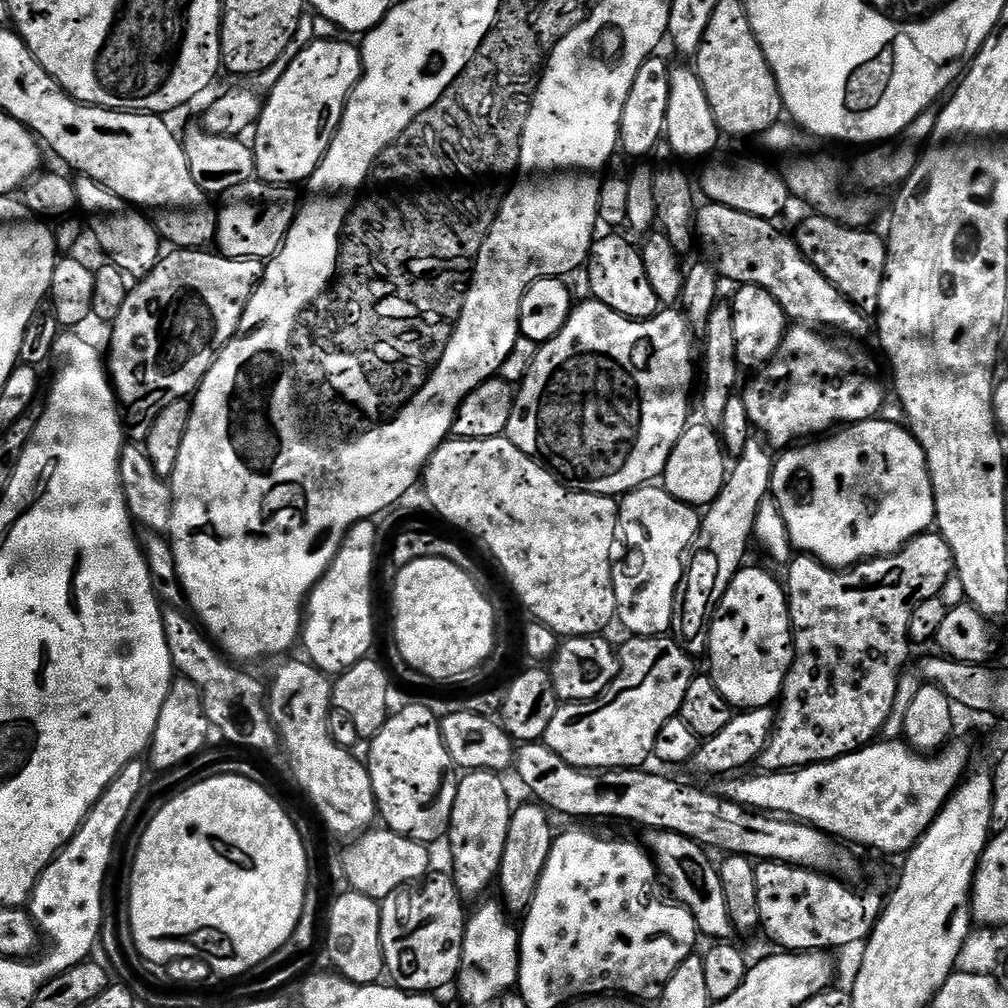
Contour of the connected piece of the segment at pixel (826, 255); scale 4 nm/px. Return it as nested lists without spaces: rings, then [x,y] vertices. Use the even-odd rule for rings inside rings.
[[[812,214],[794,231],[796,245],[816,269],[825,276],[847,300],[861,312],[872,314],[879,309],[880,291],[888,261],[888,246],[883,235],[873,230],[847,228],[837,220]]]

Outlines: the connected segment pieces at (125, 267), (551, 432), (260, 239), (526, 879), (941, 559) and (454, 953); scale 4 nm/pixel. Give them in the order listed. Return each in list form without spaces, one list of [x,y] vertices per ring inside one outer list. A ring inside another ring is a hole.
[[[77,175],[74,183],[79,211],[85,212],[83,215],[90,229],[90,236],[96,239],[97,246],[108,255],[105,257],[129,278],[148,276],[162,255],[162,249],[160,249],[162,237],[152,225],[152,221],[141,209],[132,207],[122,198],[118,198],[118,194],[94,182],[89,176]]]
[[[589,298],[583,302],[577,303],[572,309],[570,318],[566,322],[566,326],[557,334],[552,340],[547,340],[545,344],[539,345],[534,362],[530,366],[530,370],[526,374],[526,378],[521,384],[518,385],[518,391],[516,392],[516,401],[514,402],[514,410],[510,414],[510,422],[508,423],[507,438],[510,442],[514,442],[514,446],[518,446],[518,450],[525,452],[527,456],[535,456],[537,460],[543,462],[555,475],[559,476],[561,480],[567,482],[571,487],[582,492],[593,492],[599,496],[611,496],[613,498],[623,497],[629,492],[633,492],[636,488],[643,488],[651,485],[653,482],[659,481],[664,475],[664,467],[666,462],[670,458],[670,454],[674,450],[674,446],[678,442],[678,438],[683,434],[685,428],[690,423],[690,417],[688,417],[688,395],[692,392],[692,375],[697,375],[698,372],[698,344],[692,341],[692,331],[694,331],[693,325],[690,323],[687,315],[683,311],[675,312],[677,309],[672,306],[665,307],[663,310],[656,313],[648,320],[631,320],[626,318],[622,314],[618,314],[614,310],[610,310],[610,306],[606,306],[600,300],[595,298]]]
[[[259,178],[231,188],[225,202],[218,208],[215,247],[221,256],[267,261],[284,245],[288,228],[296,221],[298,203],[291,187],[266,184]]]
[[[539,802],[524,804],[513,811],[510,818],[510,830],[506,844],[501,872],[498,878],[498,888],[504,891],[502,903],[509,913],[527,913],[536,897],[536,891],[540,886],[540,879],[546,870],[546,864],[550,858],[554,831],[548,821],[549,809]]]
[[[929,530],[921,536],[915,536],[911,542],[893,552],[890,556],[877,556],[875,560],[866,560],[863,564],[853,564],[850,568],[837,570],[817,560],[815,556],[800,554],[787,565],[788,580],[786,579],[786,595],[788,597],[788,613],[792,619],[792,665],[788,676],[784,680],[784,691],[780,693],[778,701],[778,715],[772,730],[772,737],[768,739],[758,764],[765,772],[787,772],[797,768],[805,768],[808,764],[823,764],[825,760],[836,760],[851,752],[857,752],[865,744],[871,744],[881,735],[880,727],[892,716],[896,708],[896,691],[900,688],[900,671],[908,660],[910,641],[910,614],[918,602],[926,602],[926,598],[934,598],[943,593],[948,579],[953,579],[954,565],[950,546],[940,535],[939,531]]]
[[[451,875],[435,876],[409,884],[380,904],[382,918],[382,954],[391,983],[403,992],[435,993],[460,975],[464,926],[465,901],[456,889]]]

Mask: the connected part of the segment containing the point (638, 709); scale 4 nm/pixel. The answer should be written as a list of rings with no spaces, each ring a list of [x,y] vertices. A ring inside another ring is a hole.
[[[632,636],[624,645],[619,645],[620,672],[614,682],[602,695],[593,700],[583,700],[577,704],[561,703],[560,708],[546,726],[543,744],[558,758],[566,758],[570,766],[589,770],[606,768],[638,768],[647,765],[654,750],[654,742],[658,738],[658,730],[666,726],[666,722],[677,719],[682,706],[682,698],[686,698],[686,690],[690,690],[690,682],[694,675],[693,657],[684,651],[681,641],[667,636]]]

